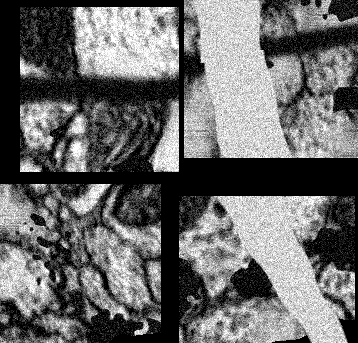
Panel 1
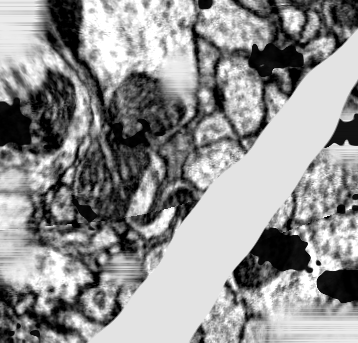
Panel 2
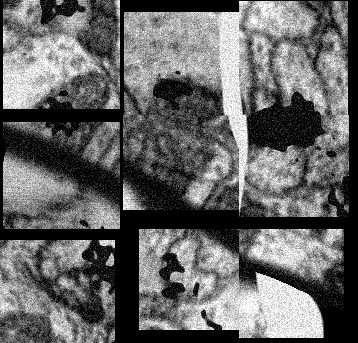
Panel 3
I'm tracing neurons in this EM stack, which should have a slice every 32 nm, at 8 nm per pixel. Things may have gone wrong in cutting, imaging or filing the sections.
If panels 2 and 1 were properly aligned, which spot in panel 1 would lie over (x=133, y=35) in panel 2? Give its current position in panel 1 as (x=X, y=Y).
(x=116, y=40)

